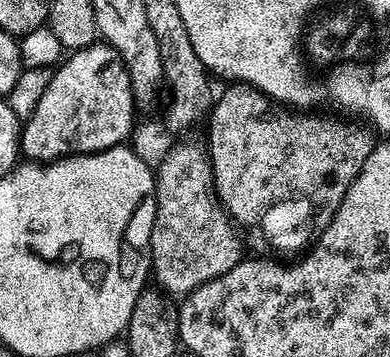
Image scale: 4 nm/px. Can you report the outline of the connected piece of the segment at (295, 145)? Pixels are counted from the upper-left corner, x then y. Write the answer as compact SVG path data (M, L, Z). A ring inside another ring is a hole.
M234 83L226 88L229 89L222 96L220 93L216 97L207 117L207 155L213 167L217 199L238 225L254 224L271 247L281 252L300 253L327 230L339 202L343 202L343 194L347 194L351 182L355 182L359 170L363 170L363 162L367 162L367 154L373 149L374 137L369 137L364 127L353 122L342 122L337 118L324 120L321 114L286 110L267 102L267 97L259 89L247 84Z

